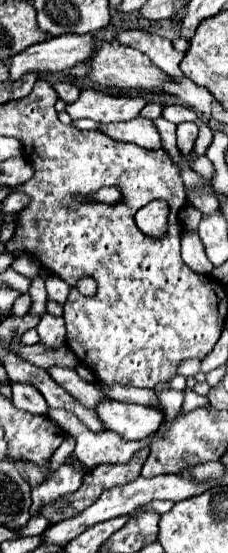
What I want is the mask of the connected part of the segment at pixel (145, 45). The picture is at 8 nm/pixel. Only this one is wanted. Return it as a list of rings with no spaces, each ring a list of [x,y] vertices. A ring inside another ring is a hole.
[[[139,28],[119,30],[117,40],[147,54],[153,60],[153,64],[157,64],[157,68],[161,68],[165,74],[183,76],[183,72],[179,70],[179,62],[183,58],[183,52],[177,52],[173,48],[171,40],[157,36],[153,32],[147,32],[147,30],[139,30]]]

